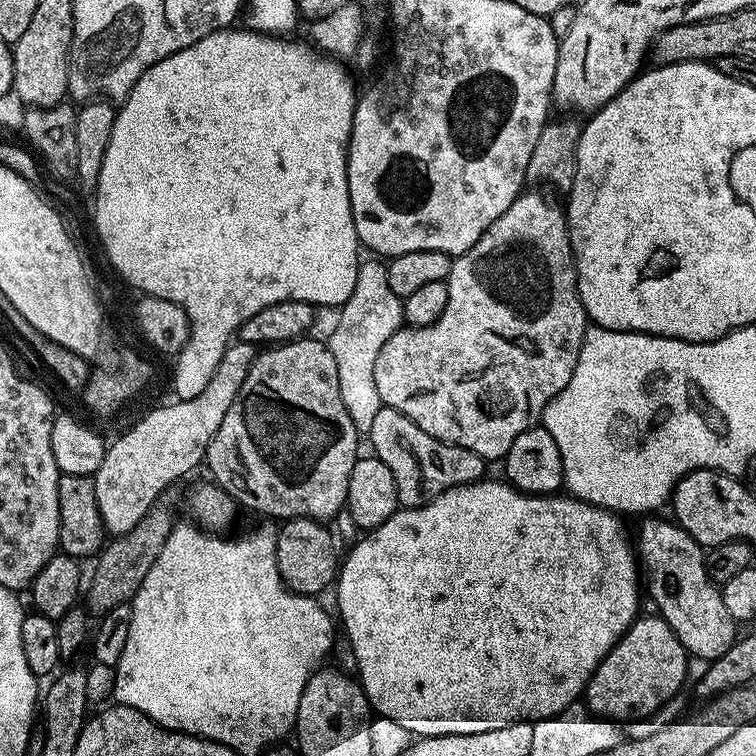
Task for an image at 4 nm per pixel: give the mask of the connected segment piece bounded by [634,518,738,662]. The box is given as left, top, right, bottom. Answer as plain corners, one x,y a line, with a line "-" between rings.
644,518
640,524
640,533
635,533
634,536
634,551
638,557
639,567
642,569
643,575
646,577
646,592
652,595
652,600
656,603
655,611
658,613
661,618
670,626
670,630
674,630
674,634
678,638
678,642
682,642
682,646
687,650
689,657
697,656
703,660
709,662
722,658
722,654
726,654
726,650
730,650
730,646
736,643
738,639
738,628
737,621
732,619
730,610
726,610
726,602
722,602
722,591
719,587
710,586
710,581
708,578
708,571
706,570
706,562
704,557
706,555
705,549
697,542
691,534
685,528
680,527
679,524
673,522
671,519
668,520
652,520
656,518

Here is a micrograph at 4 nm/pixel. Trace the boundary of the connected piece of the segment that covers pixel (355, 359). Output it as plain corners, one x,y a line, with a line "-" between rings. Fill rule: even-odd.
365,263
358,274
358,282
354,282
354,294
350,294
338,315
340,321
326,343
334,354
334,362
338,362
338,386
342,390
346,414
350,414
357,432
367,434
382,406
378,386
374,386
374,362
378,350
382,350
382,346
386,346
388,339
404,324
404,305
394,290
390,290
387,271
382,270
381,265
379,268
376,264

